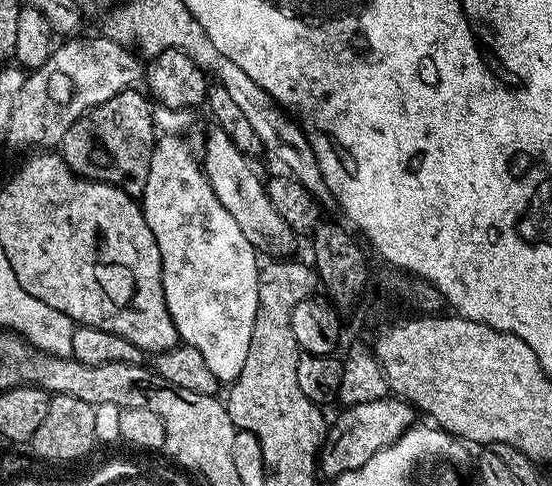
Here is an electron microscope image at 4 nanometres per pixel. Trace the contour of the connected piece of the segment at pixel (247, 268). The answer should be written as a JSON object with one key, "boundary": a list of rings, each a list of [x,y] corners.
{"boundary":[[[164,133],[156,141],[141,205],[161,252],[165,304],[179,337],[201,352],[220,384],[230,384],[241,376],[253,340],[261,258],[217,200],[196,151],[191,151],[185,138]]]}

